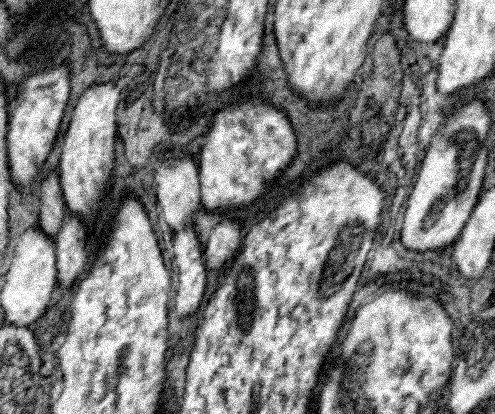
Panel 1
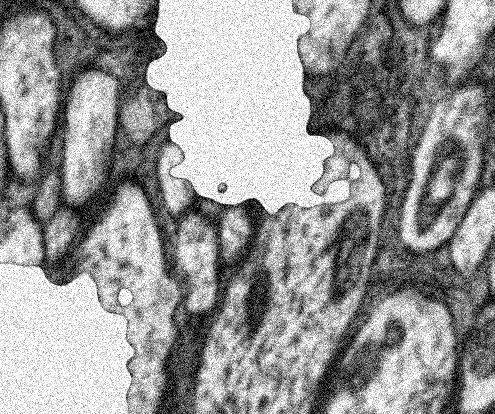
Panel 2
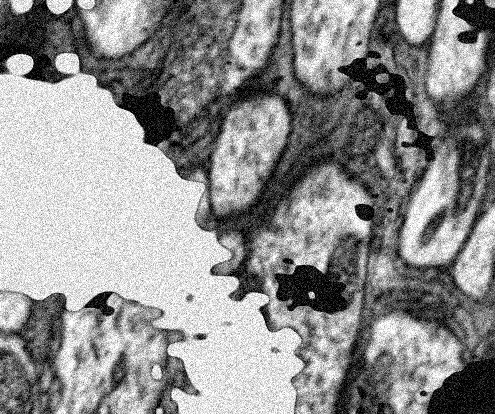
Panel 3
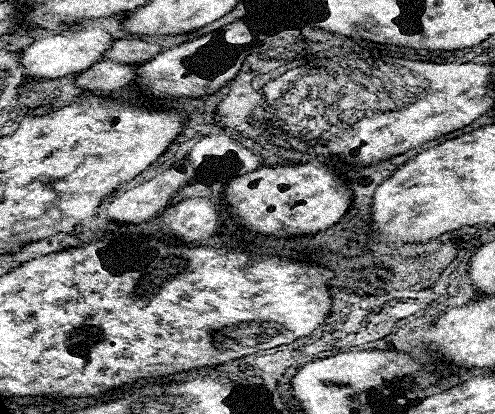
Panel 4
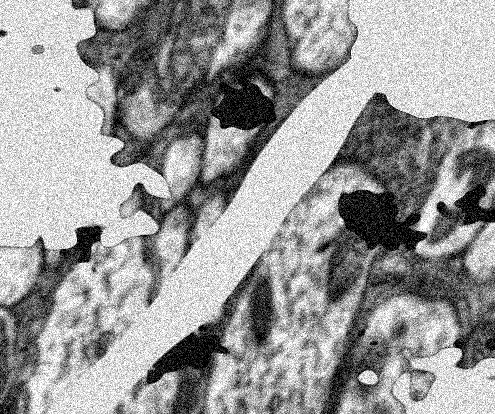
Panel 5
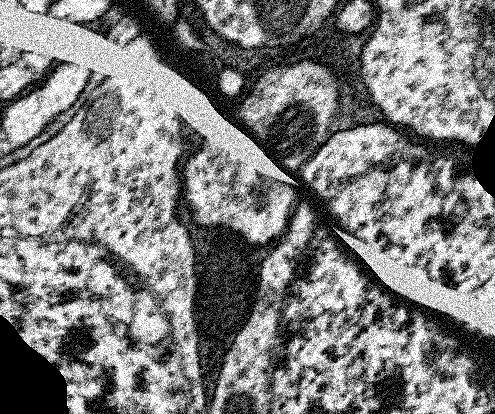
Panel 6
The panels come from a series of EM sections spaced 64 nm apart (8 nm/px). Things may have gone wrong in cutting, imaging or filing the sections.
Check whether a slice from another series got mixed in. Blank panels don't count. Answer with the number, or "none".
6

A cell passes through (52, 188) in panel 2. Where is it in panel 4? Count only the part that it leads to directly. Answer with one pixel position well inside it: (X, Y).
(136, 52)

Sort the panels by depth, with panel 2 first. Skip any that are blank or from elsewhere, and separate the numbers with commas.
2, 5, 1, 3, 4

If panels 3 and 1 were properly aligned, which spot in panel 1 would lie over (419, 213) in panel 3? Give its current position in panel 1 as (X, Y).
(422, 202)

